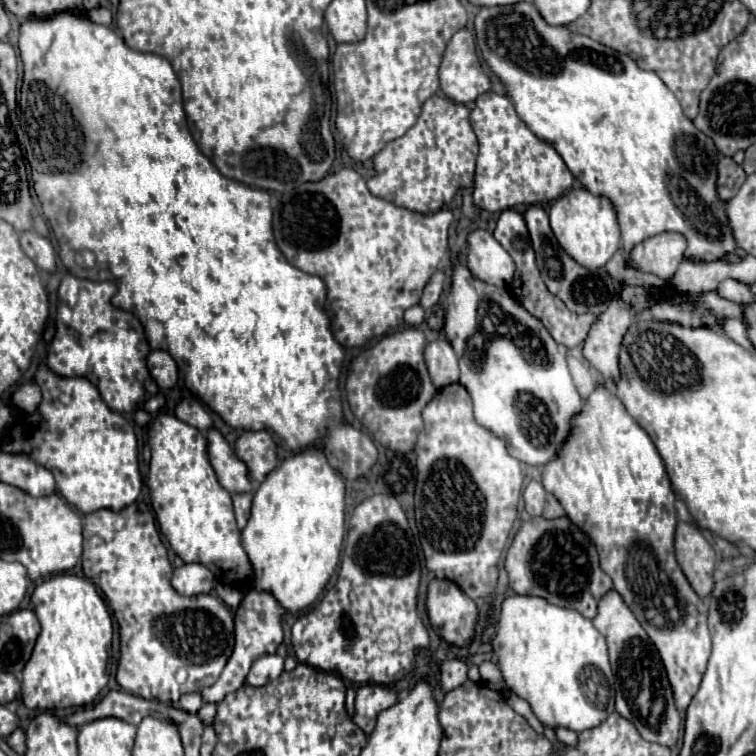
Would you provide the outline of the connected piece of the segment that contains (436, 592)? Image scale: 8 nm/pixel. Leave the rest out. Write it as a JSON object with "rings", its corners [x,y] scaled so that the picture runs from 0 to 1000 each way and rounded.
{"rings":[[[571,766],[563,784],[563,811],[571,832],[587,848],[616,856],[627,840],[632,806],[603,771],[593,766]]]}

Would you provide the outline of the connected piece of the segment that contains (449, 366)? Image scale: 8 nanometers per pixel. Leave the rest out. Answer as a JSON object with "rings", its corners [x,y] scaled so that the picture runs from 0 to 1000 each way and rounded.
{"rings":[[[577,448],[571,454],[563,454],[561,478],[566,483],[577,515],[606,507],[606,472],[590,448]]]}

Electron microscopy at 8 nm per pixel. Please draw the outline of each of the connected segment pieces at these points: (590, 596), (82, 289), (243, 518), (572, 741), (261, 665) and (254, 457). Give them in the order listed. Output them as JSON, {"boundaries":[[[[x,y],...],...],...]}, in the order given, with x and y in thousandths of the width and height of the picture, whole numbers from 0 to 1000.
{"boundaries":[[[[704,684],[693,689],[672,724],[667,747],[683,784],[720,790],[733,800],[762,806],[778,819],[788,813],[794,790],[810,779],[810,766],[791,747],[786,718],[751,684]]],[[[87,364],[79,374],[74,440],[63,462],[63,485],[82,499],[114,499],[122,504],[140,536],[156,546],[172,546],[190,525],[188,501],[196,499],[193,472],[198,456],[185,425],[146,401],[153,374],[124,374]]],[[[323,652],[323,655],[307,655],[310,663],[310,676],[312,676],[312,687],[315,687],[315,697],[320,700],[331,684],[331,668],[333,668],[333,652]]],[[[735,962],[735,975],[743,980],[743,983],[751,983],[751,985],[762,985],[765,983],[765,972],[757,967],[757,964],[749,964],[749,962]]],[[[347,866],[336,874],[336,880],[325,896],[325,903],[344,909],[344,906],[352,906],[352,903],[368,898],[373,888],[376,888],[376,872],[370,866]]],[[[323,570],[312,581],[312,602],[328,615],[331,634],[349,636],[349,631],[368,615],[365,586],[354,570]]]]}

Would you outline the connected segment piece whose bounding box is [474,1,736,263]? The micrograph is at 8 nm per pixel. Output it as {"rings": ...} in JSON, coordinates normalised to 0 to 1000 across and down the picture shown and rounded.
{"rings":[[[690,1],[683,7],[669,7],[669,9],[638,9],[627,25],[627,41],[630,41],[630,57],[632,65],[638,70],[640,83],[648,89],[648,94],[667,110],[672,128],[677,131],[685,155],[696,163],[696,168],[714,181],[717,187],[722,187],[725,192],[730,192],[741,208],[746,210],[746,216],[751,218],[751,224],[757,226],[757,231],[780,253],[788,255],[791,261],[802,261],[810,266],[812,271],[812,282],[815,282],[815,292],[823,308],[823,327],[825,327],[825,337],[831,337],[839,324],[844,324],[847,319],[865,313],[870,308],[878,306],[897,306],[907,313],[910,319],[910,329],[907,329],[907,343],[918,345],[918,348],[937,348],[937,345],[947,345],[952,343],[958,335],[971,335],[974,332],[974,321],[963,298],[963,287],[958,279],[958,271],[952,269],[950,258],[947,258],[947,218],[950,218],[950,200],[944,187],[931,179],[929,173],[923,173],[918,168],[918,163],[905,155],[902,142],[897,136],[897,131],[892,128],[892,123],[878,112],[878,107],[865,97],[865,94],[852,94],[847,91],[831,73],[823,73],[791,54],[783,54],[775,46],[767,44],[757,44],[749,36],[733,36],[725,33],[717,20],[712,17],[712,12],[706,9],[706,4],[701,1]]]}

